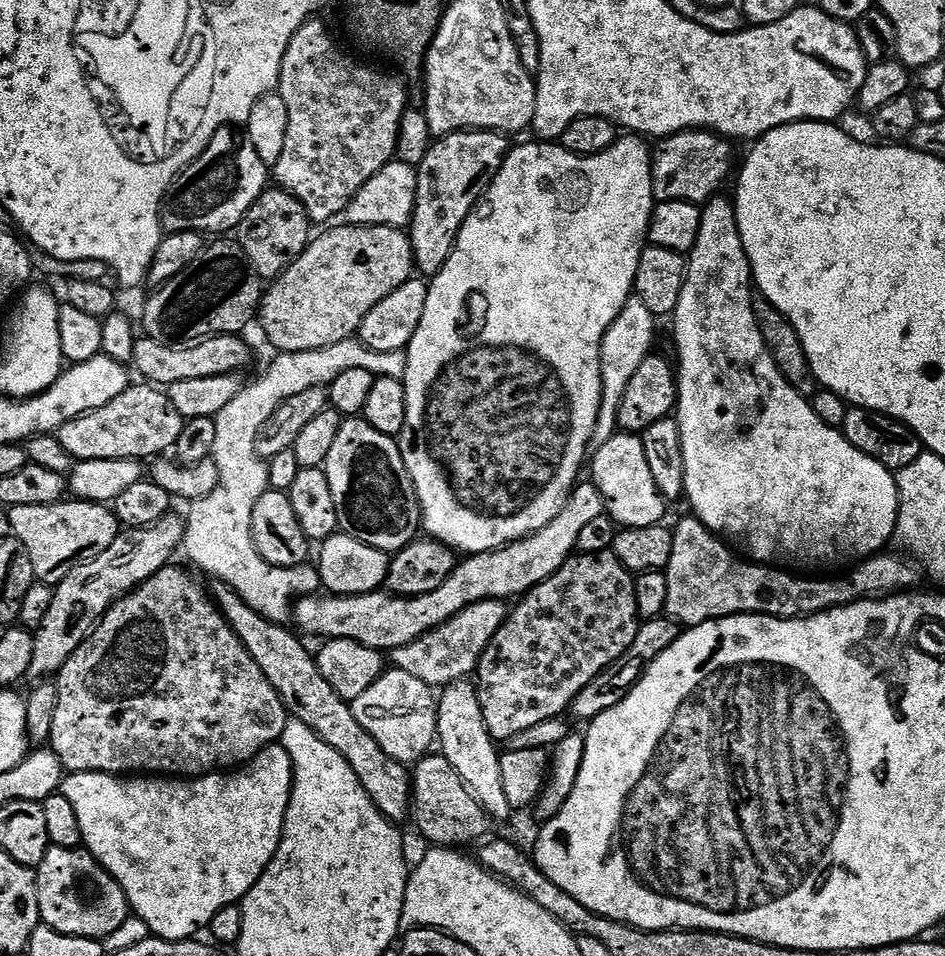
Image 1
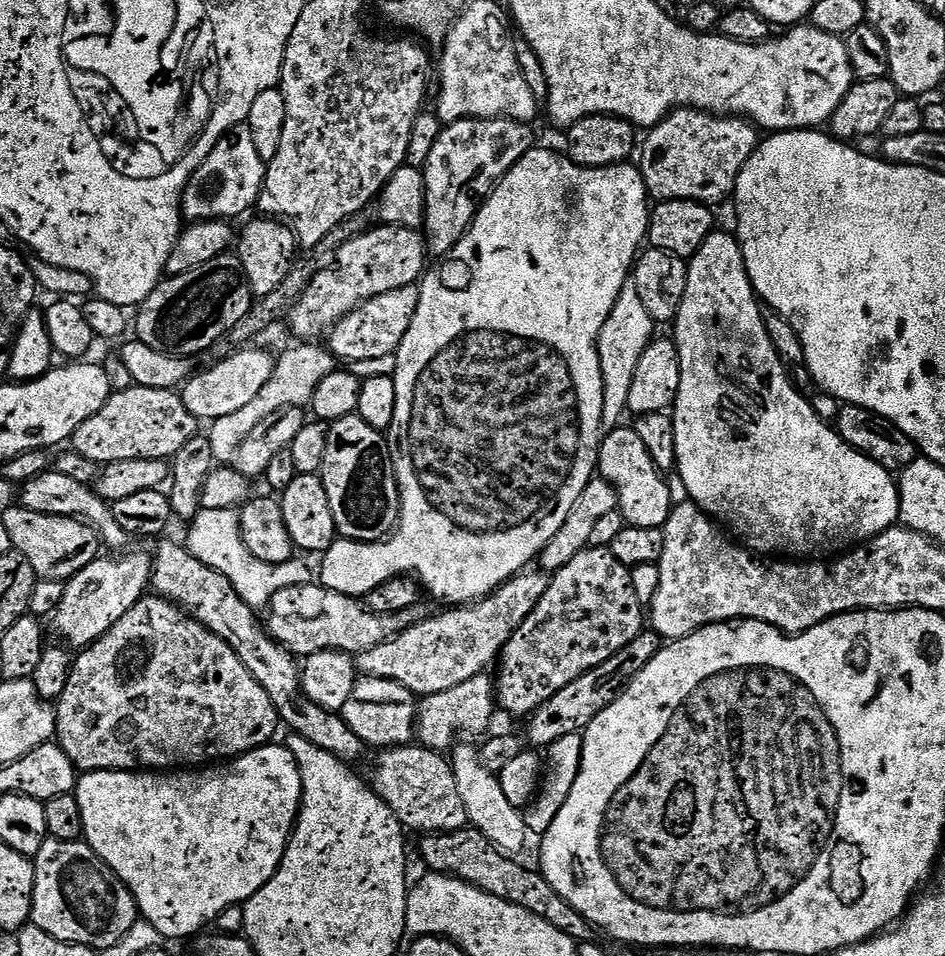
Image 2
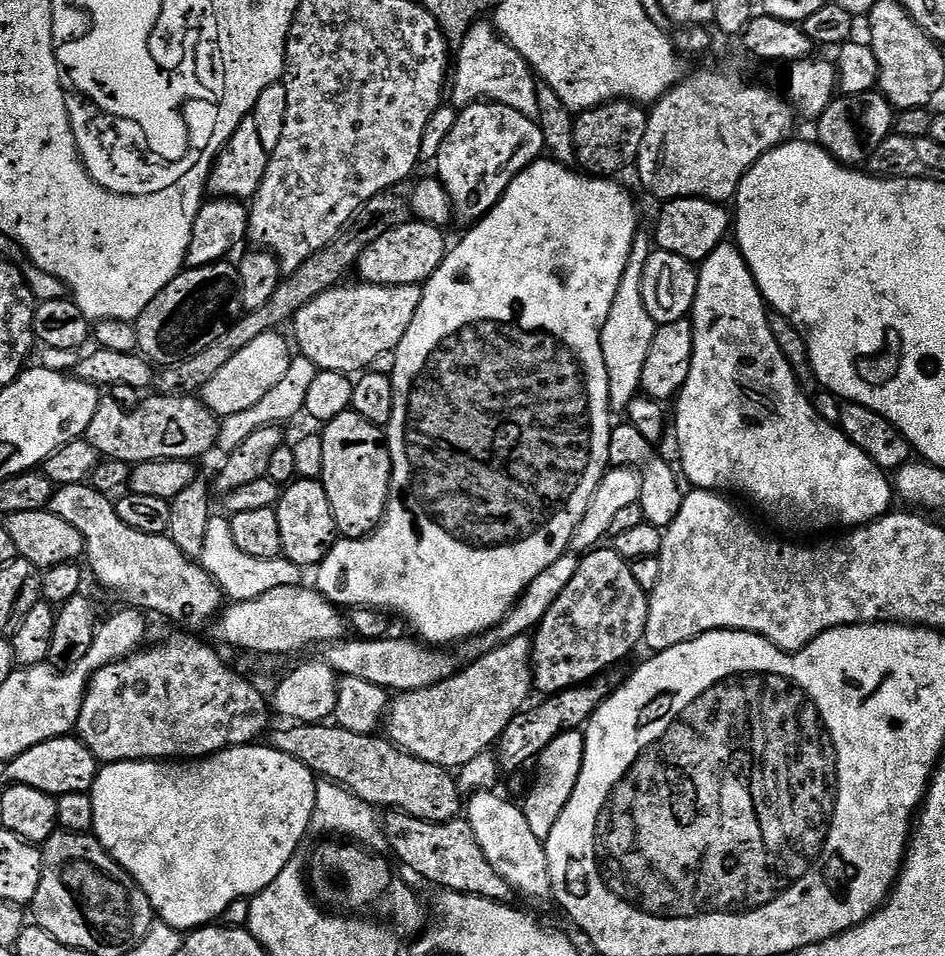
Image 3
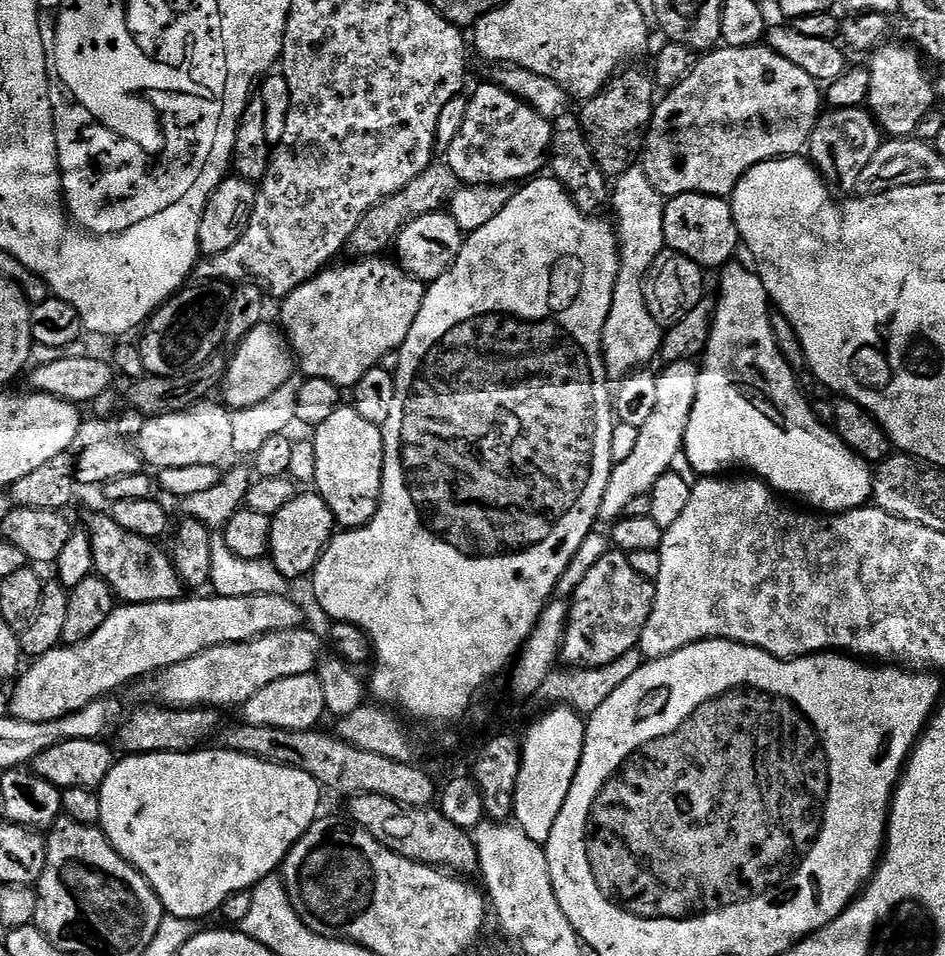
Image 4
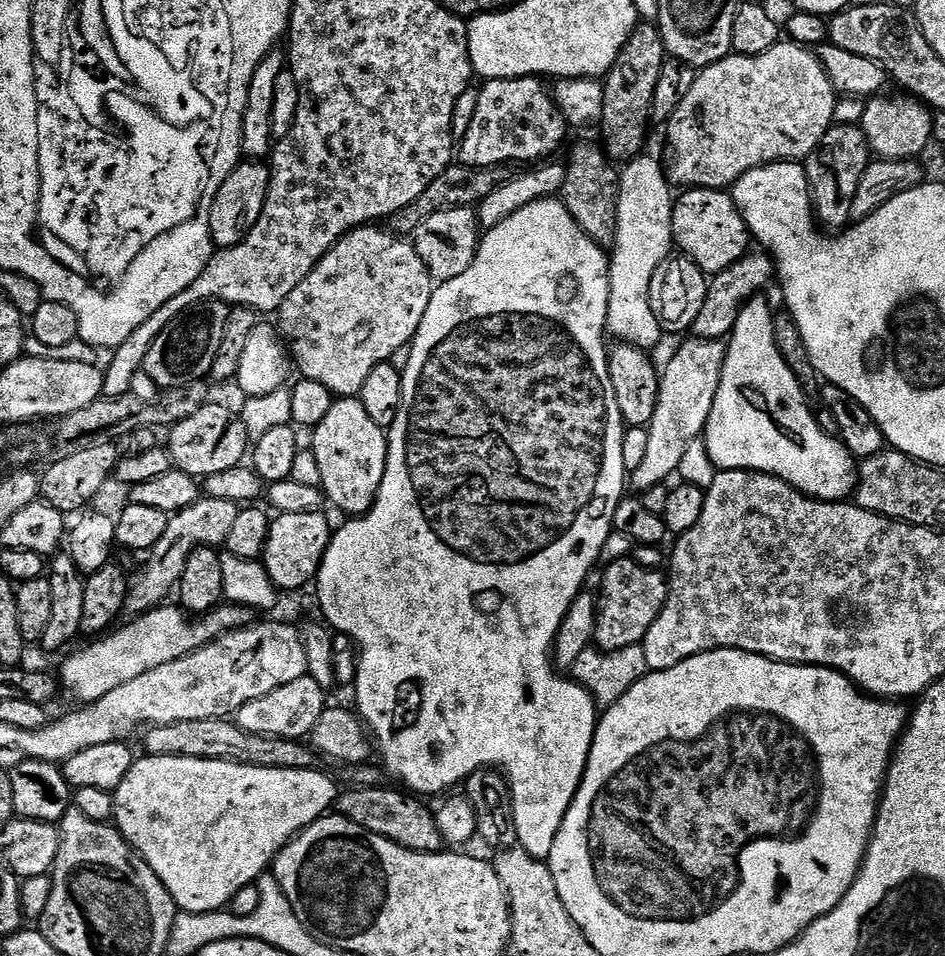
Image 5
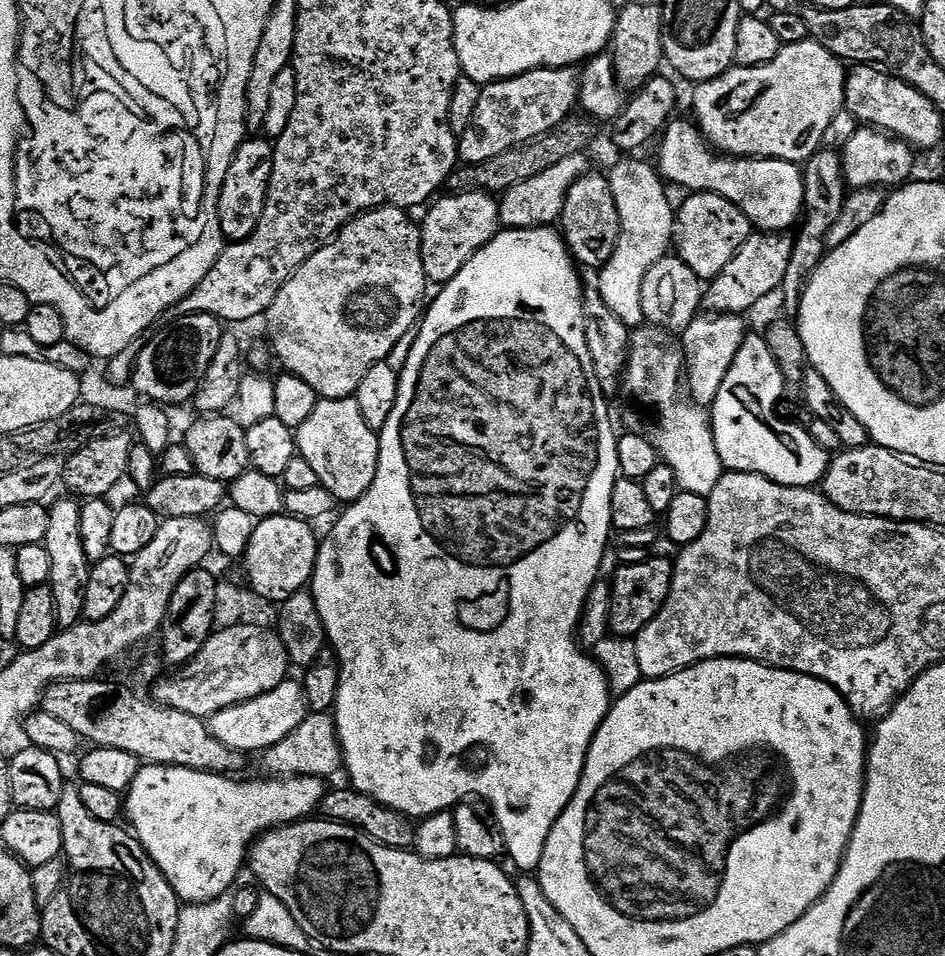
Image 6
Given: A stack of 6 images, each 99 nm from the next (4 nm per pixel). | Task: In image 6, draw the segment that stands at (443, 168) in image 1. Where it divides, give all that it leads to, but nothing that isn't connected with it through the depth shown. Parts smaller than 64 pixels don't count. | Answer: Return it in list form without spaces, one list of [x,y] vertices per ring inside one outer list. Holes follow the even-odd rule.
[[[575,67],[535,68],[520,76],[483,85],[474,118],[470,118],[470,126],[458,136],[459,159],[464,164],[486,162],[530,138],[538,138],[538,134],[554,130],[554,126],[573,115],[579,94],[580,77]]]

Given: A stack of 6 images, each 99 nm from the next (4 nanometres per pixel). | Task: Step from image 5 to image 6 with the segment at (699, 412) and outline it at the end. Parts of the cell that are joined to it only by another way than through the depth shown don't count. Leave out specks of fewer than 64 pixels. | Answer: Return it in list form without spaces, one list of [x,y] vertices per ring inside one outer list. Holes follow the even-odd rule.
[[[700,314],[682,333],[686,388],[696,403],[711,405],[718,394],[746,335],[746,329],[740,320],[743,319],[736,314]]]

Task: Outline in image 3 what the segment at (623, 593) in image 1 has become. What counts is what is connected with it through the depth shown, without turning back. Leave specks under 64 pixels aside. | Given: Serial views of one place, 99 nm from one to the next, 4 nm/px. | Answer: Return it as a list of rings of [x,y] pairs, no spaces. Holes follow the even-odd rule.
[[[600,546],[587,553],[580,560],[577,573],[571,578],[570,584],[554,599],[554,604],[534,629],[531,658],[535,691],[544,692],[540,694],[557,694],[567,688],[587,685],[604,674],[607,668],[626,659],[636,647],[641,647],[648,621],[649,599],[649,593],[644,592],[634,578],[631,563],[623,560],[615,547]]]

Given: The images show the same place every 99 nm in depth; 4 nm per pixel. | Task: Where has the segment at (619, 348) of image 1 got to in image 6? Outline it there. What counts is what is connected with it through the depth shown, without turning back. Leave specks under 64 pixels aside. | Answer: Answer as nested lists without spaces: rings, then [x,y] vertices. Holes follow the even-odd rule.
[[[640,158],[620,159],[624,160],[618,161],[612,172],[607,173],[610,190],[614,190],[614,202],[618,206],[620,237],[614,258],[610,258],[610,262],[599,269],[598,291],[606,306],[610,306],[610,310],[622,318],[629,330],[633,330],[645,323],[642,314],[642,282],[646,282],[650,266],[669,255],[674,244],[676,214],[674,204],[668,201],[669,189],[653,165],[651,168],[646,161],[636,160]]]

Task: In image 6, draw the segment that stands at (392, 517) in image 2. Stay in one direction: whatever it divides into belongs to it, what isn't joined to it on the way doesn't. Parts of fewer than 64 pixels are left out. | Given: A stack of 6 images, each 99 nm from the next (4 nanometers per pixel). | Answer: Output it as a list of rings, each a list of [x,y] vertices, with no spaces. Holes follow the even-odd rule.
[[[354,398],[347,400],[321,399],[314,406],[314,414],[302,422],[302,426],[295,429],[296,446],[298,455],[310,462],[314,474],[320,479],[319,487],[327,490],[338,502],[351,502],[360,500],[370,490],[370,486],[376,477],[378,470],[378,458],[380,457],[380,437],[377,429],[371,428],[362,418],[362,410],[358,410],[358,402]]]

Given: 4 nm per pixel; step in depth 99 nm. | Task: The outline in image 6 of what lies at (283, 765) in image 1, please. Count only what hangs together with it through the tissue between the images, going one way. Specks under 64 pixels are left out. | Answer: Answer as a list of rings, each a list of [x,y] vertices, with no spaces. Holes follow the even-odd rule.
[[[144,764],[123,797],[127,827],[185,905],[202,904],[225,895],[237,883],[236,875],[243,864],[245,867],[252,845],[273,828],[283,828],[285,824],[311,817],[319,809],[326,791],[325,781],[318,776],[240,779],[244,778],[199,772],[182,766]]]

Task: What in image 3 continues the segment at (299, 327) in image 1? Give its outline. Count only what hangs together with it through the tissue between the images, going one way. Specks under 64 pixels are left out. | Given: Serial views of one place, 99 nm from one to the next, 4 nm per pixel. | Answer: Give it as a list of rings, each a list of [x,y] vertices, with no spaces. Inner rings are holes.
[[[421,220],[411,222],[382,234],[360,256],[358,265],[359,279],[369,284],[382,286],[406,286],[407,284],[423,285],[438,270],[438,266],[450,251],[450,244],[444,241],[445,233],[432,224],[423,224]]]

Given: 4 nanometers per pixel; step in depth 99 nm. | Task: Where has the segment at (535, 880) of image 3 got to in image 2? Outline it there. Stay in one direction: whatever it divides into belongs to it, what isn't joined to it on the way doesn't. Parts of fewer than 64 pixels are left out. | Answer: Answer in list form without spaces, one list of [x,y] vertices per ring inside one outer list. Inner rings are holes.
[[[457,743],[451,749],[450,763],[454,770],[456,789],[466,806],[469,825],[478,829],[490,842],[498,845],[500,851],[520,854],[516,852],[522,851],[524,843],[530,840],[530,833],[524,821],[525,813],[512,806],[503,794],[499,775],[484,767],[480,761],[480,748],[477,745]]]

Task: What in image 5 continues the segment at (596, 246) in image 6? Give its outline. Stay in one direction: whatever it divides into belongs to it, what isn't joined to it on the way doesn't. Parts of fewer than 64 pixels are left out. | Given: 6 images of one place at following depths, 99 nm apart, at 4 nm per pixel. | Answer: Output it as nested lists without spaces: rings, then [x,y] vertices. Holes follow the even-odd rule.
[[[576,144],[568,152],[568,162],[564,169],[564,184],[558,199],[564,209],[574,218],[574,222],[586,235],[601,246],[613,243],[616,231],[616,189],[618,176],[603,147],[591,148],[588,144]]]

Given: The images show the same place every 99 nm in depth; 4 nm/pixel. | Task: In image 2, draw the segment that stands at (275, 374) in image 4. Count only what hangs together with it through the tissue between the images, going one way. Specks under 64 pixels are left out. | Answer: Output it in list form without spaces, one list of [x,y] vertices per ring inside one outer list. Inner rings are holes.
[[[248,346],[230,356],[217,359],[213,368],[208,368],[205,372],[197,371],[183,385],[184,405],[186,410],[190,410],[190,414],[196,416],[197,421],[211,422],[218,418],[226,418],[226,414],[242,410],[242,406],[247,406],[249,402],[254,402],[254,398],[260,396],[266,382],[270,382],[270,374],[276,361],[273,353],[263,352],[256,347]]]

